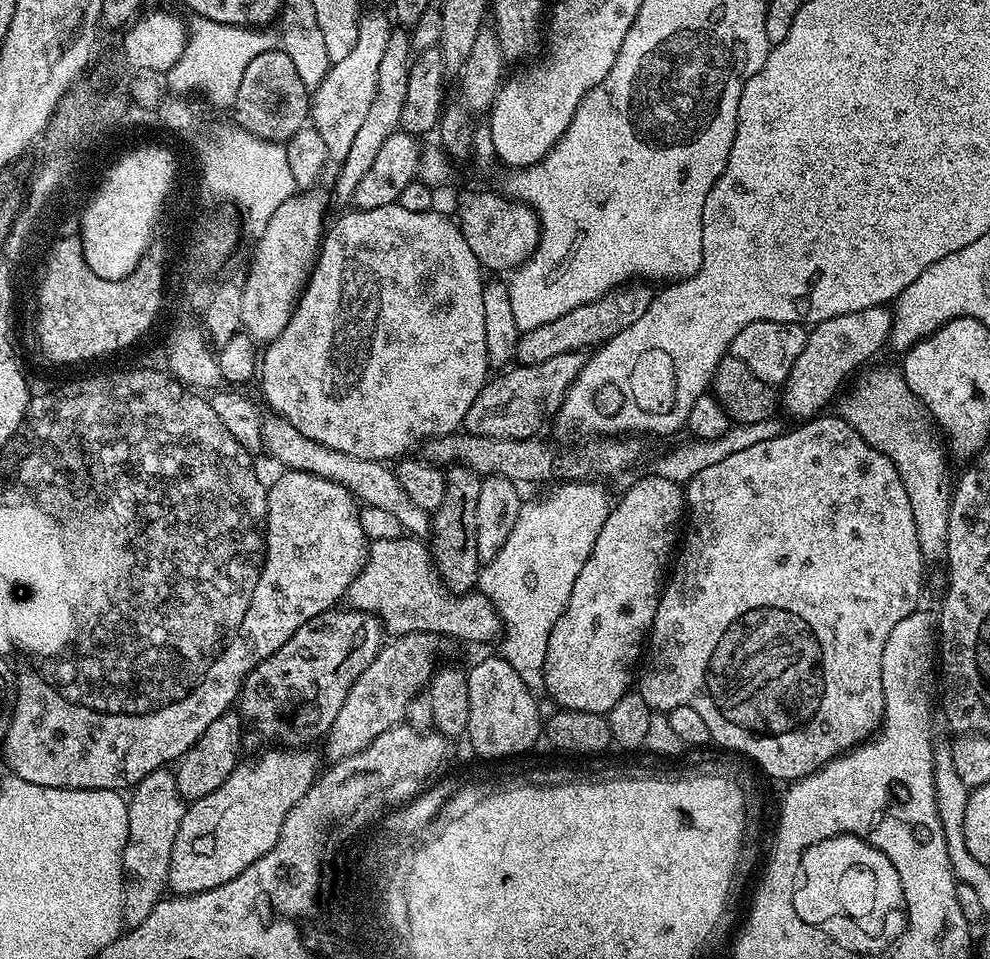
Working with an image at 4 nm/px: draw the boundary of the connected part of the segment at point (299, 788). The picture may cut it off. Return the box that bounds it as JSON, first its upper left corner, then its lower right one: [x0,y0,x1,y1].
[168,747,321,896]

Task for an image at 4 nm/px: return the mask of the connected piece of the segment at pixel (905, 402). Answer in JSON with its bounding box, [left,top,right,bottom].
[838,368,948,562]

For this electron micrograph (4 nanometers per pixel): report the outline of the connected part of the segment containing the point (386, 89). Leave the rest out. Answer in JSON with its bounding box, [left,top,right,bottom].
[330,30,414,204]

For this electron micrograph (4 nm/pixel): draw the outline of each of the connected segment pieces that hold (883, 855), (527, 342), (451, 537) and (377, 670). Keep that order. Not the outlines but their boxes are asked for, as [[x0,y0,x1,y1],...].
[[788,828,910,942],[514,282,654,364],[430,464,482,592],[324,632,441,761]]

